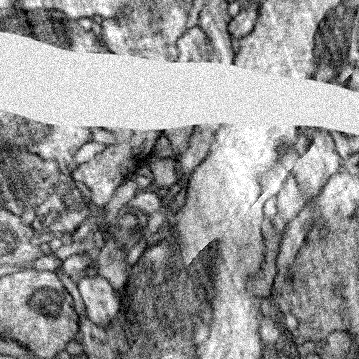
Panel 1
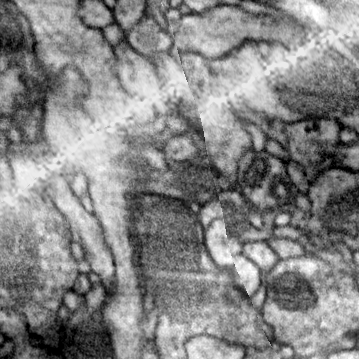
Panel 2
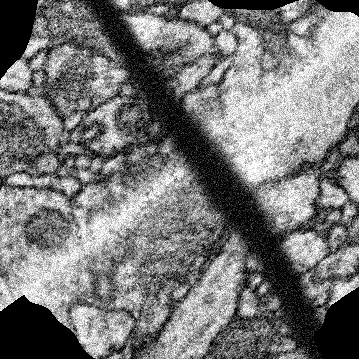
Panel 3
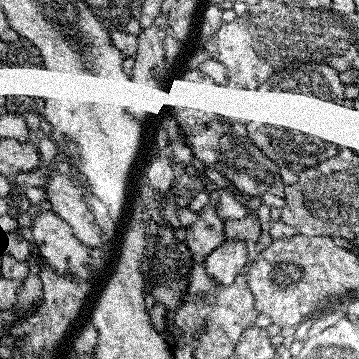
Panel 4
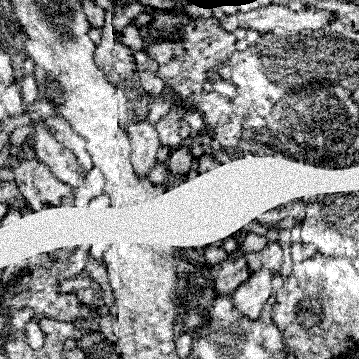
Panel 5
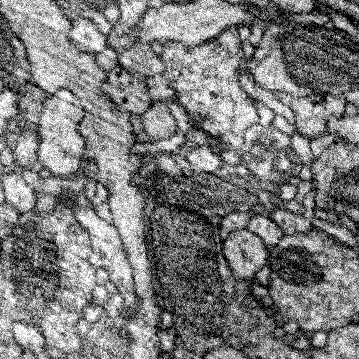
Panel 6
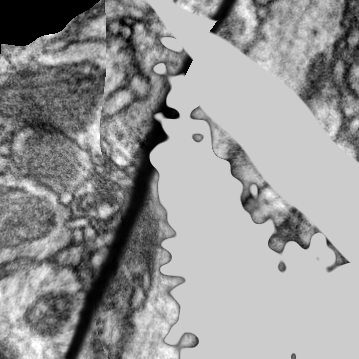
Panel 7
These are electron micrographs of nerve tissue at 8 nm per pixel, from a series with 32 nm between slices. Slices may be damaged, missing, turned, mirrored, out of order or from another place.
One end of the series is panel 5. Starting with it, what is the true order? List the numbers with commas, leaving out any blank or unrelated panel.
5, 4, 7, 1, 3, 2, 6

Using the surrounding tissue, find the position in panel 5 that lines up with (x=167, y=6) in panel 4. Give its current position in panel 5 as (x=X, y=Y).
(x=137, y=25)

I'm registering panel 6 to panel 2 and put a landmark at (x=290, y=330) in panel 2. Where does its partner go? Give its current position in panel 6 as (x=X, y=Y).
(x=296, y=305)

